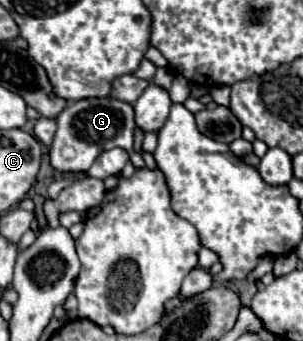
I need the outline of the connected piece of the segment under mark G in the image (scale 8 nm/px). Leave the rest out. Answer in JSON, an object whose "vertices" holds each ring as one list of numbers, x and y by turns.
{"vertices":[[82,99,72,101,56,117,58,131,50,145,50,165,62,173,86,173,94,159,108,149,122,147,132,151,134,143,134,109,118,99]]}

